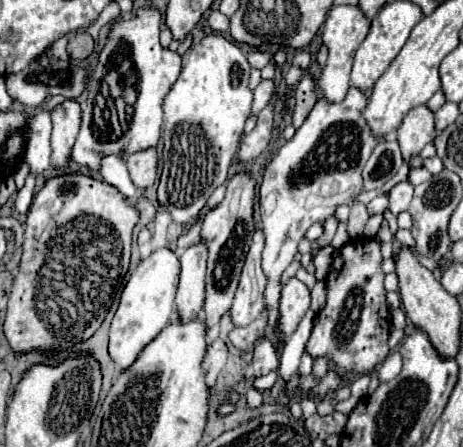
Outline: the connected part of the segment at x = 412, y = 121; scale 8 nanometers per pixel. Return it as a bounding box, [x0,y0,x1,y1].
[398,105,436,159]

